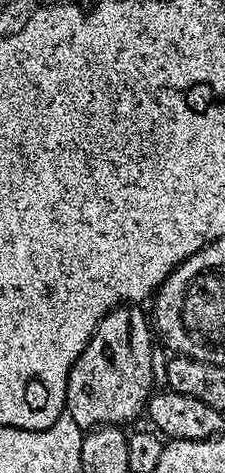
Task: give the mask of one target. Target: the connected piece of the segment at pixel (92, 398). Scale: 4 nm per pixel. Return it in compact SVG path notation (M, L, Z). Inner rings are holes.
M121 304L116 309L111 310L104 319L98 324L98 328L93 332L91 340L86 344L86 348L78 356L78 360L72 365L72 371L68 377L68 383L66 384L66 400L64 405L66 407L66 413L74 420L74 424L78 424L81 430L87 432L89 430L95 430L97 426L120 426L125 424L124 422L132 422L136 417L145 413L148 405L148 399L152 397L154 393L154 387L152 387L152 338L154 342L154 330L150 325L150 318L140 311L141 307L136 304Z

